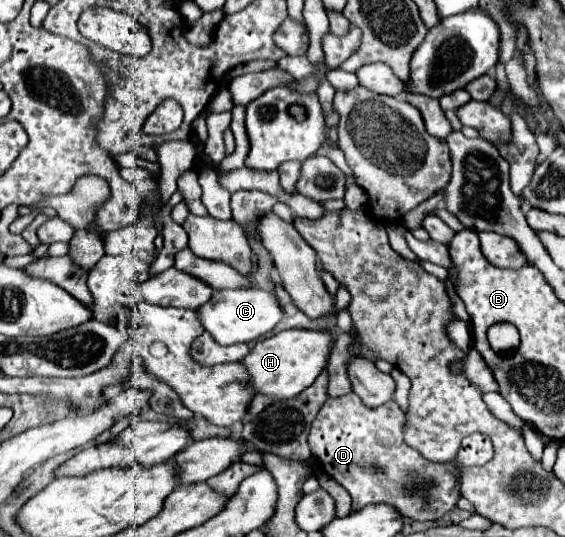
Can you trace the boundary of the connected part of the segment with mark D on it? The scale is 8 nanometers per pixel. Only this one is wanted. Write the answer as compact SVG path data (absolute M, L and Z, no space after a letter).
M353 392L347 394L347 396L341 396L341 398L329 398L325 402L325 406L319 410L317 418L313 420L313 426L311 426L311 432L309 432L311 452L321 462L323 470L351 494L355 512L361 510L367 504L381 504L383 502L383 504L393 506L401 516L409 514L411 520L419 520L417 512L403 512L403 504L397 506L397 486L405 486L405 480L411 474L417 474L417 478L421 478L421 480L457 480L455 474L459 474L461 468L483 465L493 456L491 440L483 434L471 434L461 442L461 448L459 448L455 460L449 460L449 462L443 462L443 464L429 462L429 460L421 458L421 454L417 454L417 450L413 450L411 446L407 446L403 442L401 424L403 424L403 410L397 404L383 404L379 408L367 408L357 398L357 394L353 394Z

